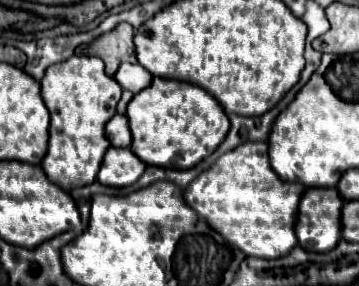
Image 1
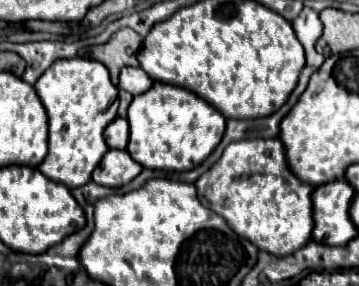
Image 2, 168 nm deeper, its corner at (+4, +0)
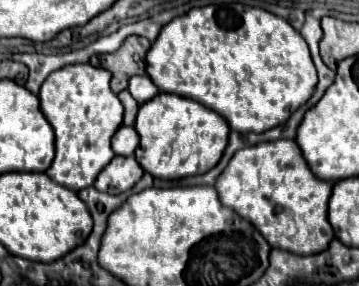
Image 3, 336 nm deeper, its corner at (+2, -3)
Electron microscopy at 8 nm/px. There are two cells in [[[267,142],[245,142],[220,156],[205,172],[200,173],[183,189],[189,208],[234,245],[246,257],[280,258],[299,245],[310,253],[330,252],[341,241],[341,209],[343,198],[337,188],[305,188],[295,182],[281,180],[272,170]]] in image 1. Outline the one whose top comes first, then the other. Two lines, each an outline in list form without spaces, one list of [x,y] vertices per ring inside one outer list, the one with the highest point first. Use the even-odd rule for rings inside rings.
[[[250,141],[240,144],[220,156],[208,170],[194,177],[187,188],[183,189],[183,197],[189,208],[246,257],[280,258],[298,245],[294,226],[297,208],[305,187],[295,182],[281,180],[270,166],[268,150],[267,142]]]
[[[305,188],[297,208],[294,233],[298,245],[310,253],[330,252],[341,241],[341,209],[343,198],[337,188]]]

